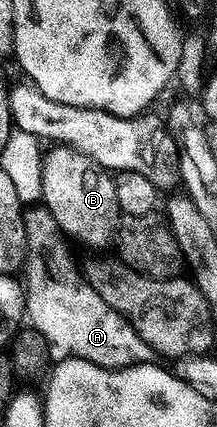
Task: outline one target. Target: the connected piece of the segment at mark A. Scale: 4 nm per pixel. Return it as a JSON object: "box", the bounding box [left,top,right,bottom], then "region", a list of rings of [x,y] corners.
{"box":[22,204,154,370],"region":[[[38,204],[35,210],[27,209],[22,219],[26,229],[24,314],[32,329],[44,336],[51,359],[60,363],[65,358],[79,358],[109,370],[153,363],[154,349],[123,314],[108,308],[96,296],[94,289],[83,280],[79,267],[66,259],[62,251],[64,238],[52,212]]]}

